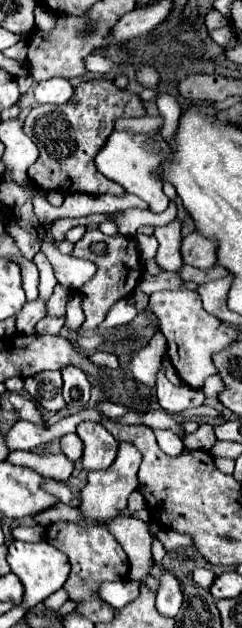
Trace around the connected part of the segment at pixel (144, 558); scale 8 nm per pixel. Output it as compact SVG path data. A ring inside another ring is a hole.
M112 518L108 522L108 532L120 542L124 552L130 560L130 580L142 580L144 568L152 562L152 536L148 532L148 522L142 522L138 518ZM120 526L120 536L118 536Z

